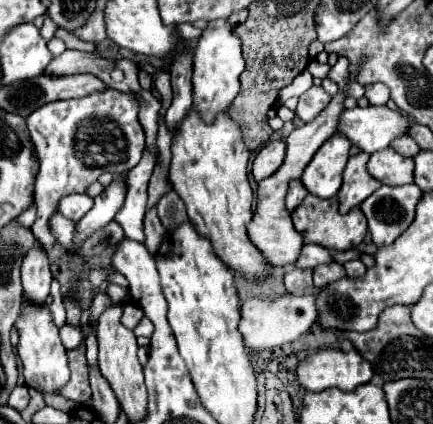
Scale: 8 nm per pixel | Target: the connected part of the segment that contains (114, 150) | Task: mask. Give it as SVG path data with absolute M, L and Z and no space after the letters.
M104 89L96 91L78 99L68 101L52 101L48 105L42 105L32 113L28 119L28 131L32 137L32 143L36 147L36 155L40 159L40 169L36 175L34 185L34 203L38 209L36 223L32 225L34 237L44 245L44 249L52 249L52 233L48 233L48 217L52 215L52 209L58 207L60 197L68 193L84 193L86 187L96 181L102 173L126 173L130 171L144 153L144 131L138 121L138 101L130 93L122 93L116 89Z

